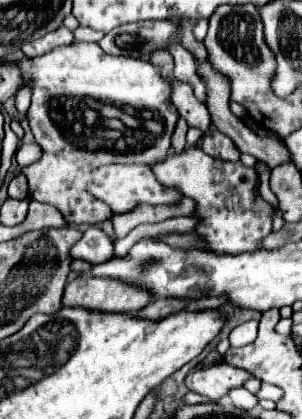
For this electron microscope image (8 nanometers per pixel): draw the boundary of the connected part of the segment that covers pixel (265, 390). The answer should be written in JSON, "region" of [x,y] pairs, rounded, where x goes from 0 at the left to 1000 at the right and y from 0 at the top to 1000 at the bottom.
{"region":[[[868,914],[868,928],[848,938],[854,952],[901,952],[901,957],[921,957],[927,952],[927,928],[894,919],[894,914]]]}

